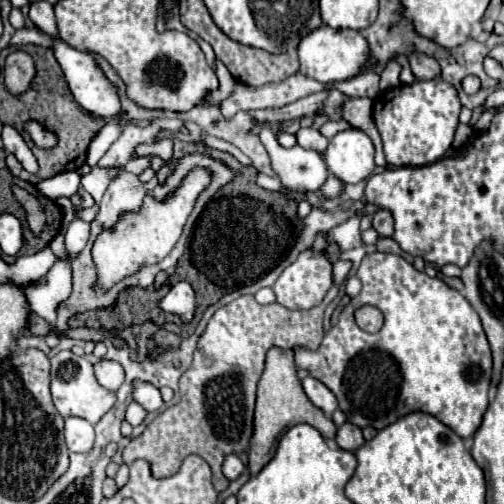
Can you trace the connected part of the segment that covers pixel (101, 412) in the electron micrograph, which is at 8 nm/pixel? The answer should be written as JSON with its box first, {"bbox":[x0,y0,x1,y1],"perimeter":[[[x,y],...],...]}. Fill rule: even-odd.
{"bbox":[51,350,117,424],"perimeter":[[[63,350],[51,358],[51,394],[53,394],[55,408],[63,418],[79,416],[89,420],[91,424],[97,424],[113,408],[117,400],[115,392],[107,392],[107,388],[103,388],[95,380],[93,364],[81,356],[75,356],[69,350]]]}

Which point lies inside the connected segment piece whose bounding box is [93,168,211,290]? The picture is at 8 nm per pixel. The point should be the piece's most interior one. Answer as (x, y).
(147, 237)

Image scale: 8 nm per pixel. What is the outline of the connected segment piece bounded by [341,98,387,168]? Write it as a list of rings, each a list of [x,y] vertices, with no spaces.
[[[349,98],[341,104],[341,118],[345,122],[349,122],[353,128],[369,134],[369,138],[373,140],[375,150],[377,150],[375,164],[385,168],[387,162],[385,162],[385,154],[383,154],[383,144],[381,144],[381,136],[375,128],[371,112],[373,112],[373,100],[371,98]]]

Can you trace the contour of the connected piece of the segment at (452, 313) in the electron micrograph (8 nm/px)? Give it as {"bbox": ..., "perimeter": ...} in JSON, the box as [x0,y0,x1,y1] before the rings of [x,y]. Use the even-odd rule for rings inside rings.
{"bbox":[295,252,491,438],"perimeter":[[[373,252],[373,254],[365,254],[365,258],[361,260],[361,266],[355,274],[363,288],[361,292],[351,298],[351,302],[343,308],[341,316],[339,316],[339,322],[335,326],[331,326],[327,332],[325,332],[325,338],[321,342],[321,346],[317,350],[309,350],[309,348],[295,348],[295,366],[301,368],[301,370],[307,370],[309,376],[317,378],[319,382],[323,382],[335,396],[337,396],[337,402],[339,402],[339,410],[347,416],[347,422],[359,426],[359,428],[375,428],[375,430],[383,430],[387,428],[389,424],[393,424],[395,420],[411,414],[411,412],[425,412],[425,414],[431,414],[435,416],[439,422],[443,422],[445,426],[449,426],[455,434],[459,434],[461,438],[471,438],[477,428],[481,426],[481,420],[483,420],[483,414],[489,406],[489,400],[487,400],[487,394],[489,394],[489,384],[491,384],[491,350],[489,350],[489,344],[487,344],[487,338],[485,338],[485,332],[483,332],[483,326],[481,326],[481,320],[477,316],[477,312],[471,308],[471,304],[467,304],[467,300],[453,288],[445,286],[439,278],[429,278],[425,272],[419,272],[415,270],[411,264],[407,264],[401,256],[395,256],[395,254],[381,254],[381,252]],[[365,304],[371,304],[375,308],[379,308],[385,316],[385,324],[379,332],[375,334],[369,334],[369,332],[363,332],[357,324],[355,324],[355,318],[353,318],[353,312]]]}

